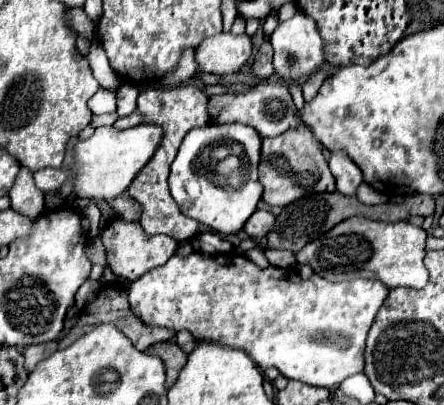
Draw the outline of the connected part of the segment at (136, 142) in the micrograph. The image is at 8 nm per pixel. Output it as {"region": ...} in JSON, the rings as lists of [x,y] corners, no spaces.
{"region":[[[143,124],[143,126],[133,126],[127,130],[117,130],[115,126],[101,126],[95,130],[95,134],[89,140],[79,140],[73,148],[73,162],[69,168],[45,168],[33,174],[35,186],[43,194],[59,192],[63,182],[73,180],[73,194],[77,198],[85,200],[111,200],[119,194],[123,194],[131,180],[139,174],[139,170],[149,162],[149,158],[155,154],[157,146],[161,144],[161,134],[159,126],[153,124]]]}

